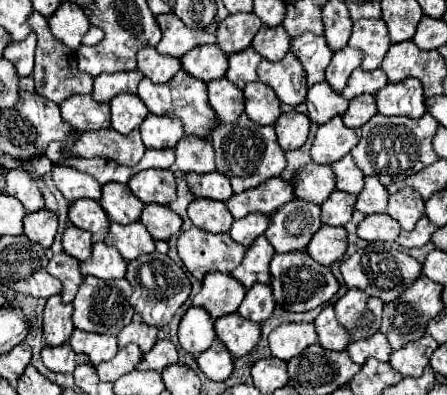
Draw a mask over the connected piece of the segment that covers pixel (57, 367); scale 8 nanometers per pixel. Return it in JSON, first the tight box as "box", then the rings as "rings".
{"box":[41,343,81,373],"rings":[[[63,343],[57,347],[43,347],[41,361],[49,371],[73,373],[73,369],[81,363],[81,357],[71,349],[71,345]]]}

